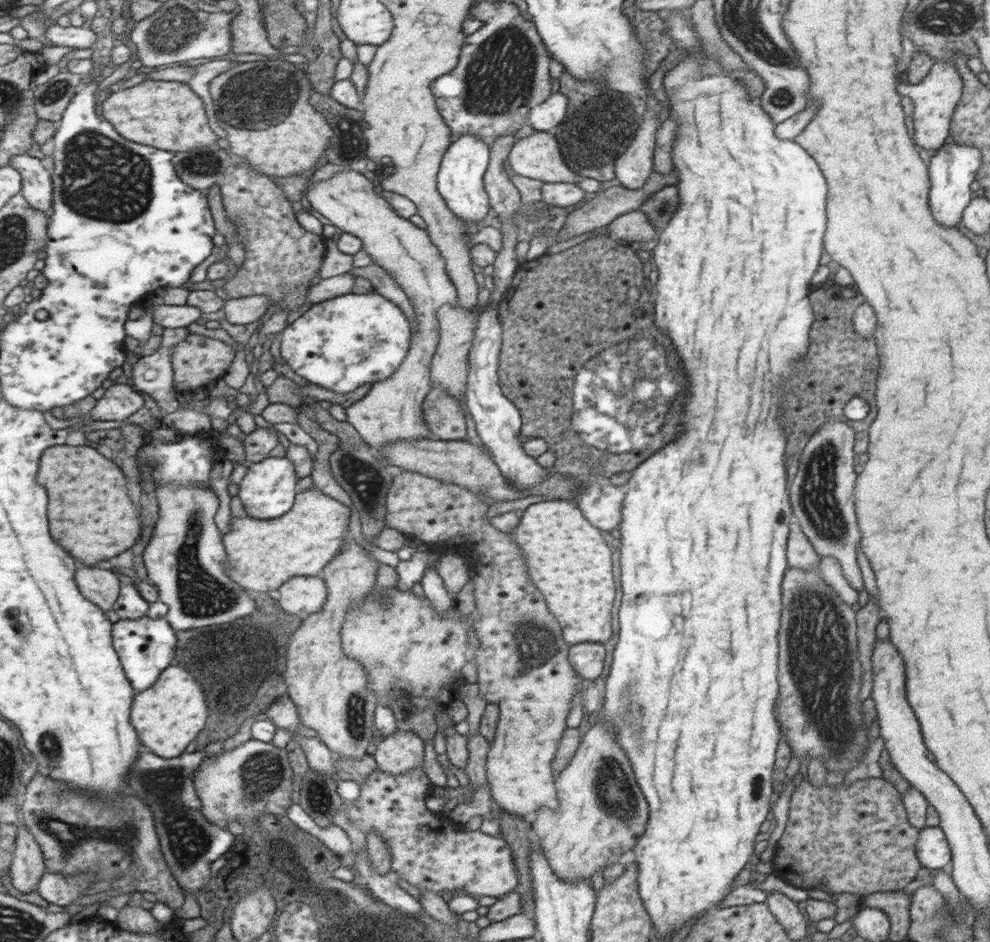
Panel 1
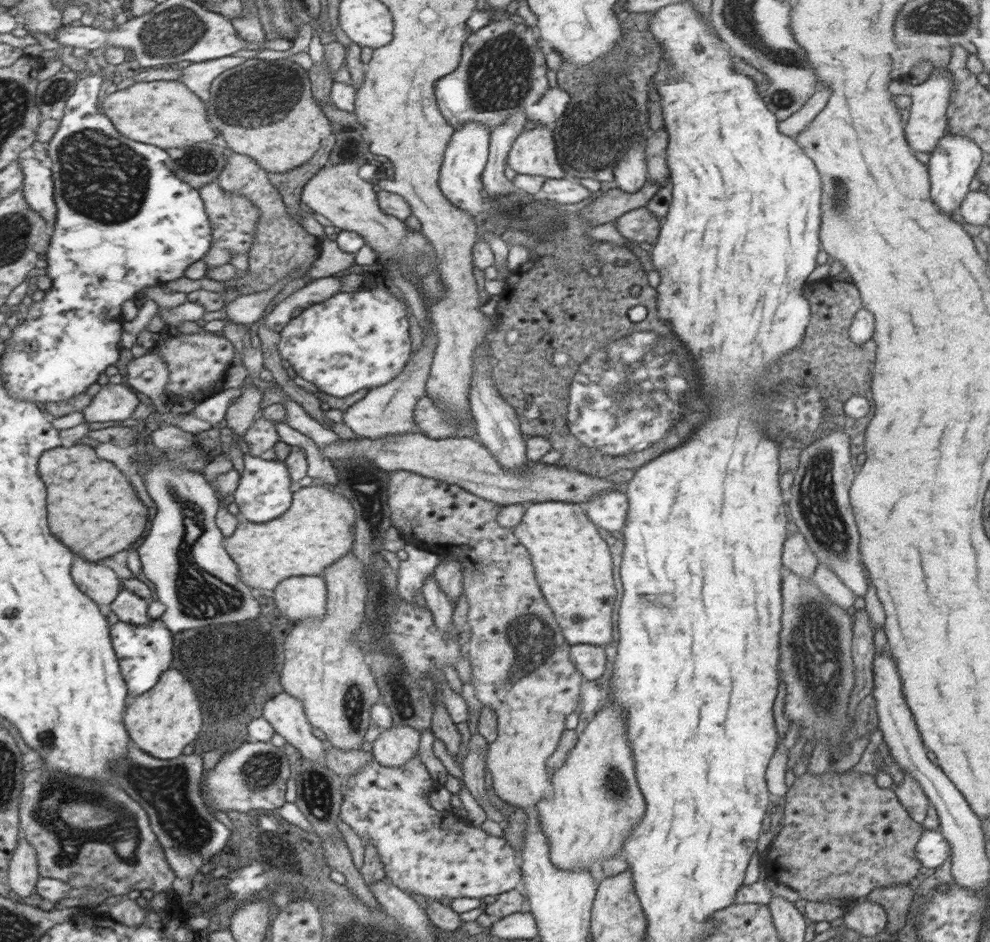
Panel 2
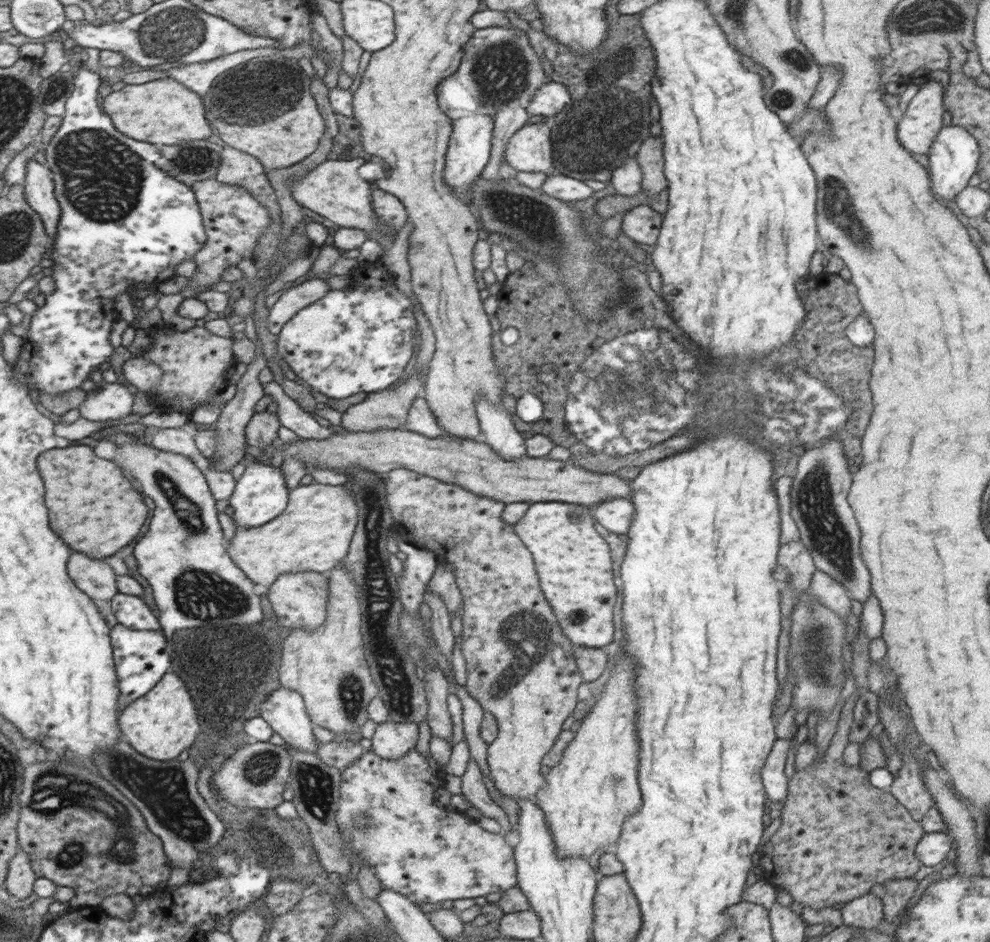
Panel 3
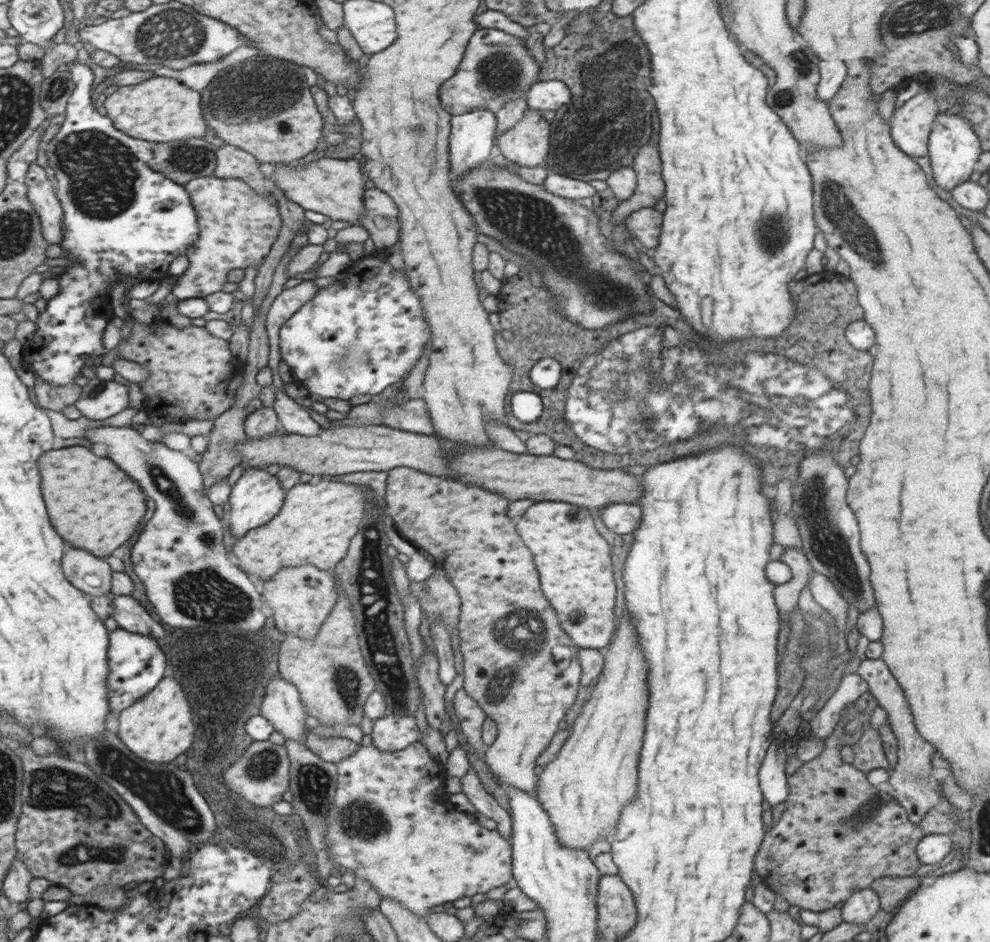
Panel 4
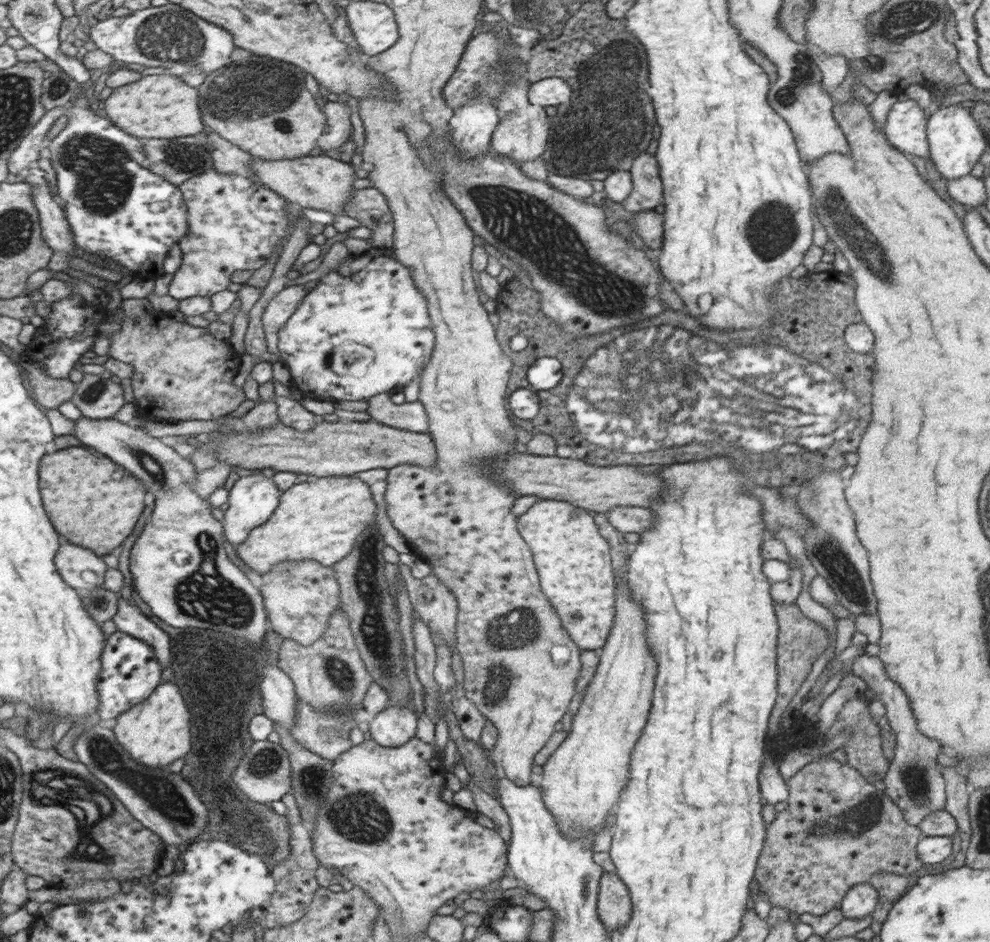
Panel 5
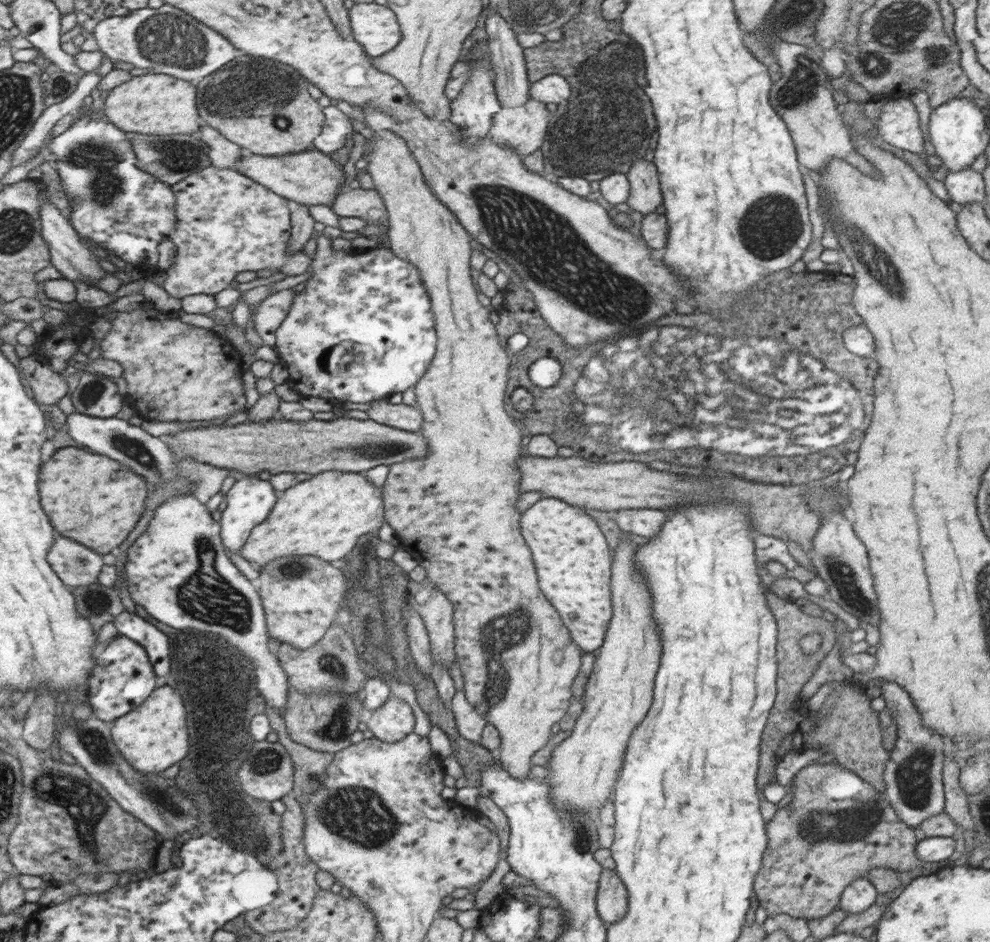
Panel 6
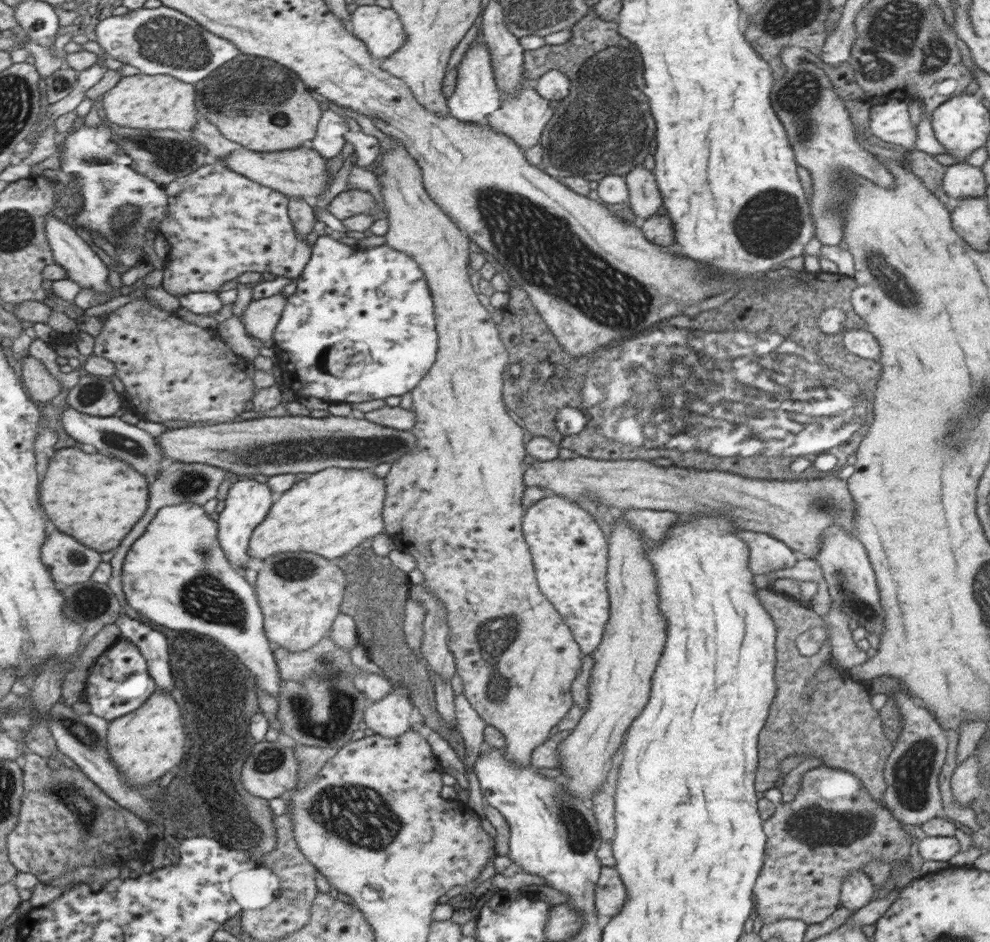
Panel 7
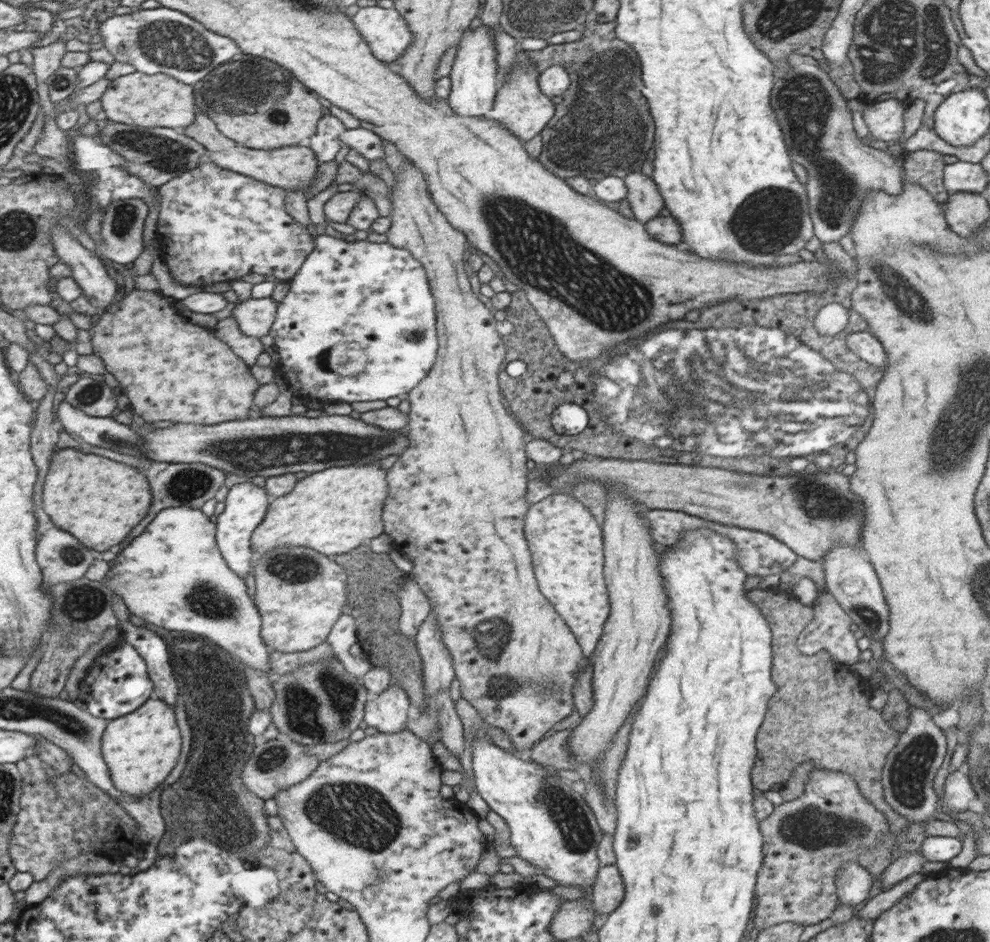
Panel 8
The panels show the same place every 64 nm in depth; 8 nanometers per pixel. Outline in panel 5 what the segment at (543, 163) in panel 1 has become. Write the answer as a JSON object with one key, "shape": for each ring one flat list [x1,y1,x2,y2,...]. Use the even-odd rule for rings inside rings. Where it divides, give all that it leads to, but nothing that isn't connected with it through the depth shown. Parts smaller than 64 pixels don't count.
{"shape":[[530,104,528,108,509,111,500,118,491,136,491,147,496,152,519,164,543,156,551,123,544,106]]}

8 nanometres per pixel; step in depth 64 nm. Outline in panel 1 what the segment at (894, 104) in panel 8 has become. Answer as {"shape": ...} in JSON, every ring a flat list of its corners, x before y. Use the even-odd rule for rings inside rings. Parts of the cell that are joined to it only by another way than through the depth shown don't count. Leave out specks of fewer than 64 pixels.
{"shape":[[955,54,946,60,934,61,929,73,918,83,899,82,897,84,898,94,912,99,914,112,912,115,914,126,914,142,919,149,939,149,950,133,950,123,956,110,958,101,963,93,963,80,959,70,956,68]]}

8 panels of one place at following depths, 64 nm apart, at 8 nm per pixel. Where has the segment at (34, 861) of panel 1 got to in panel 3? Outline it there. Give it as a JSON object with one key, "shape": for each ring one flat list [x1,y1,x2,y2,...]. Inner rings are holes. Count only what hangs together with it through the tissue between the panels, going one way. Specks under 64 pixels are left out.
{"shape":[[20,850,12,861,11,871,7,875,5,883,13,901,28,898,33,893,32,887,34,887,37,877,30,862,30,857,24,850]]}

